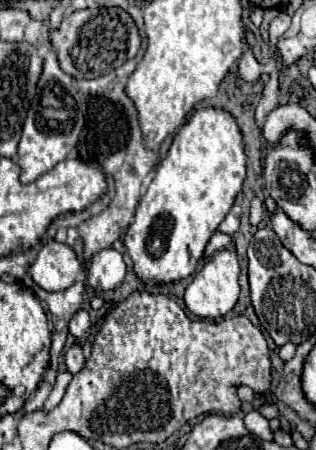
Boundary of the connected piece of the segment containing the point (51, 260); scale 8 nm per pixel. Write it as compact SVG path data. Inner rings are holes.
M48 241L28 267L28 275L46 291L62 291L76 281L80 269L82 265L68 245Z

